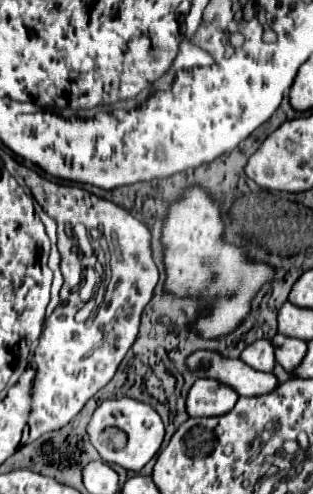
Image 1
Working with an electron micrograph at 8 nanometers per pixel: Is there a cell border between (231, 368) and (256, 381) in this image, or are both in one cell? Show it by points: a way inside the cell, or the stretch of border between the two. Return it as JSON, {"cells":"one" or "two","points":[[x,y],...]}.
{"cells":"one","points":[[244,373]]}

